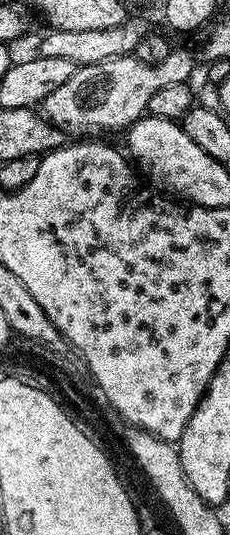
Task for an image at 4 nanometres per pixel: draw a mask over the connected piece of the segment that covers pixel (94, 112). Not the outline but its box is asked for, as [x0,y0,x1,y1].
[40,48,194,134]

